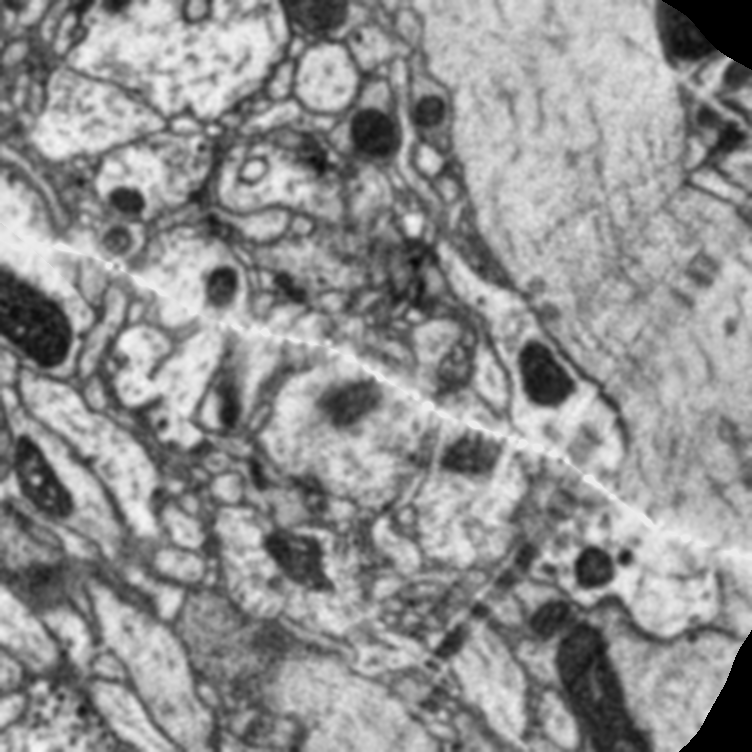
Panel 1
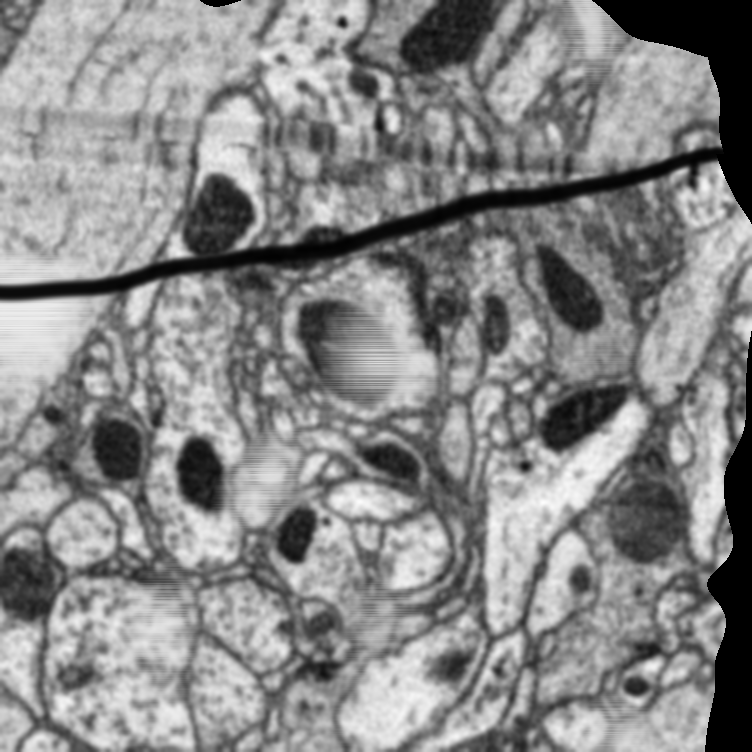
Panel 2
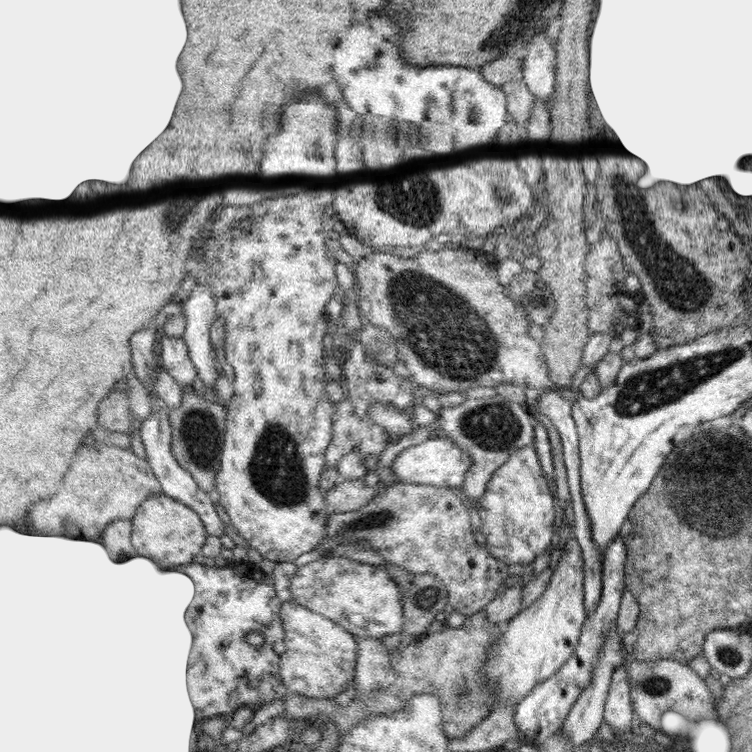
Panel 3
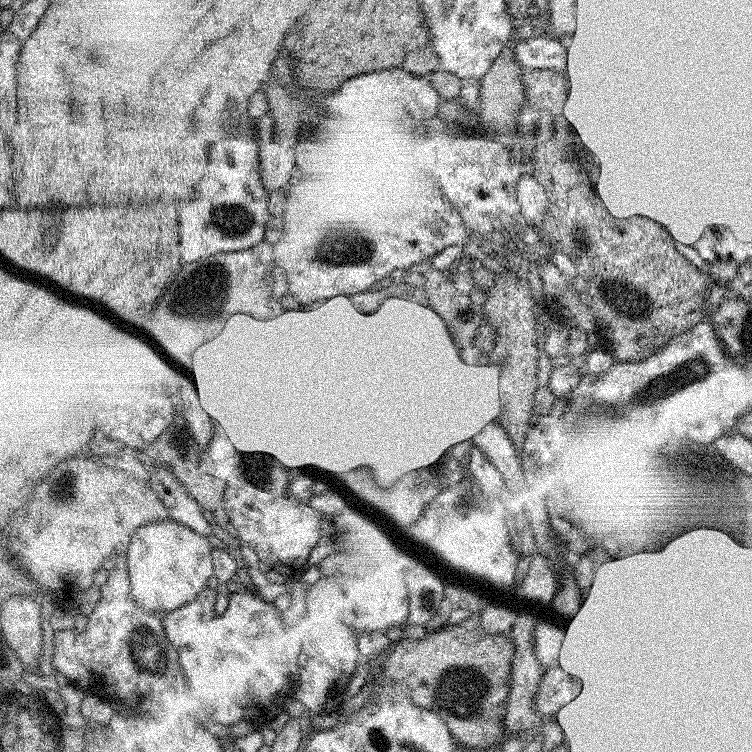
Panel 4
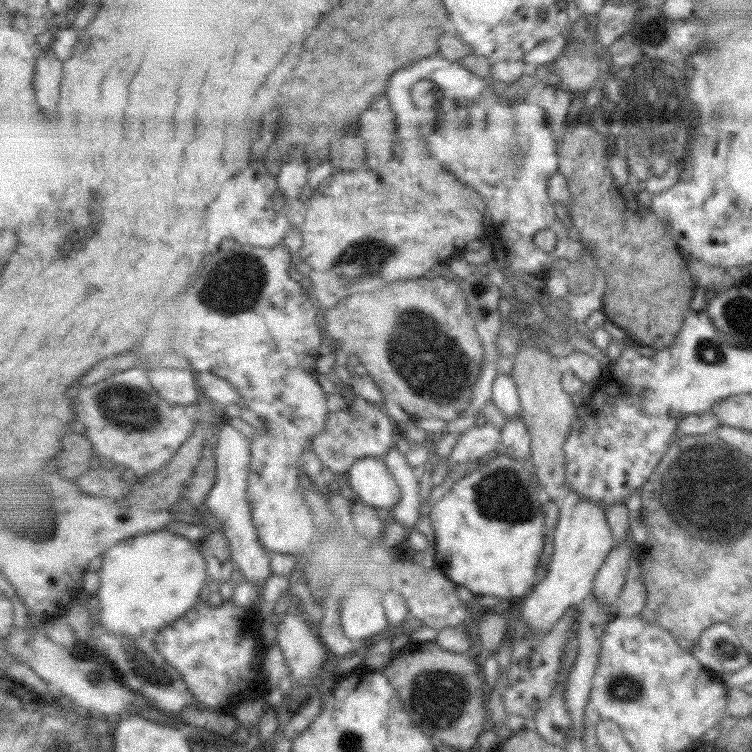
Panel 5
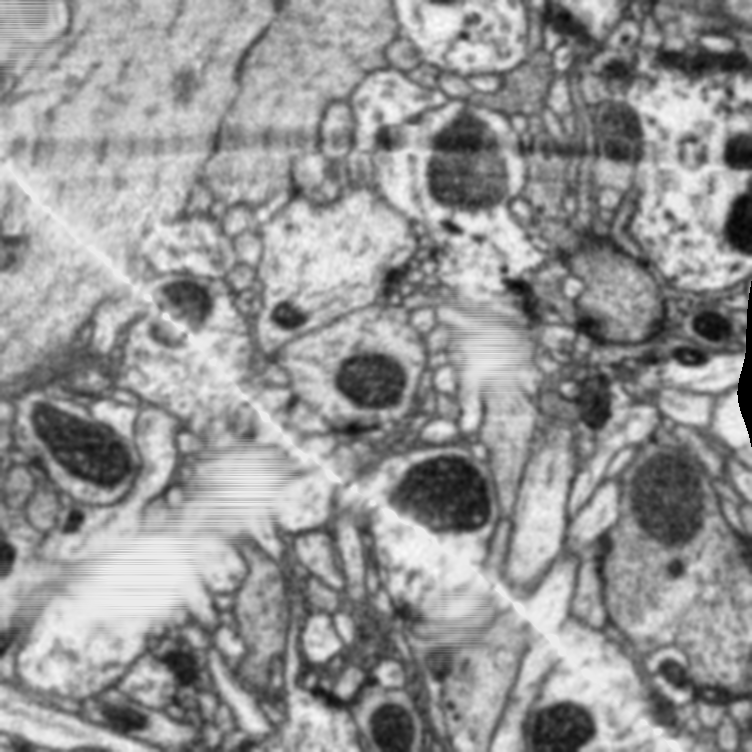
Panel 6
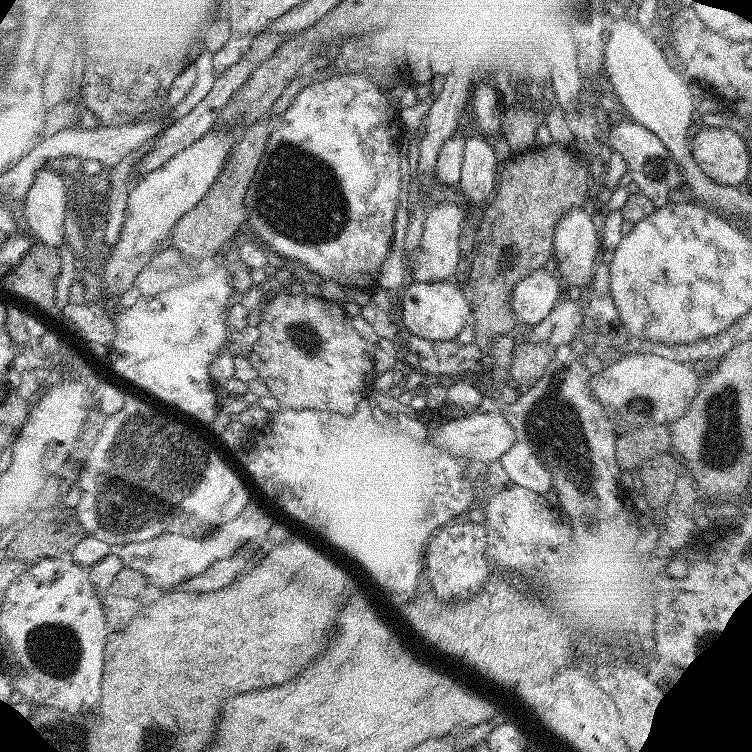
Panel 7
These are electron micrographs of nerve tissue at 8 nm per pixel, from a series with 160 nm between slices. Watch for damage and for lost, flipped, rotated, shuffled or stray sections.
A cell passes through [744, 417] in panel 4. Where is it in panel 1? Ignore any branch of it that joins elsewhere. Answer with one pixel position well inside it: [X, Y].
[5, 711]

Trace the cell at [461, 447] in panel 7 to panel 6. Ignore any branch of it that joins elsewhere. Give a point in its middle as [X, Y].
[83, 533]

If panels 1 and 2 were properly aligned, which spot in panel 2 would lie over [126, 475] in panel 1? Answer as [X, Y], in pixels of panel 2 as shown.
[519, 516]

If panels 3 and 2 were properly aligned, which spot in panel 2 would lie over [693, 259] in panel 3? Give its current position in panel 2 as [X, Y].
[587, 278]

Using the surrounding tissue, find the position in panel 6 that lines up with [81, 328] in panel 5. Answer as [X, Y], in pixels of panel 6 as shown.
[16, 357]

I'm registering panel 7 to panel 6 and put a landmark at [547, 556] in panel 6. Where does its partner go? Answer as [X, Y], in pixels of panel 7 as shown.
[244, 89]

